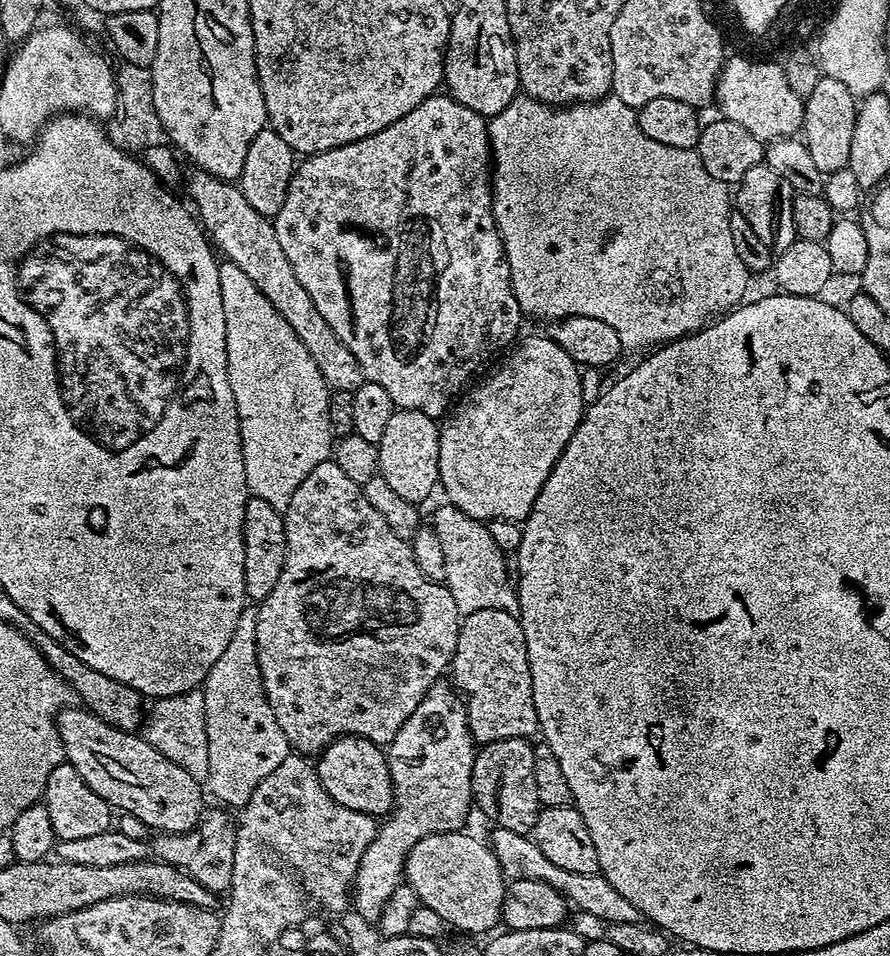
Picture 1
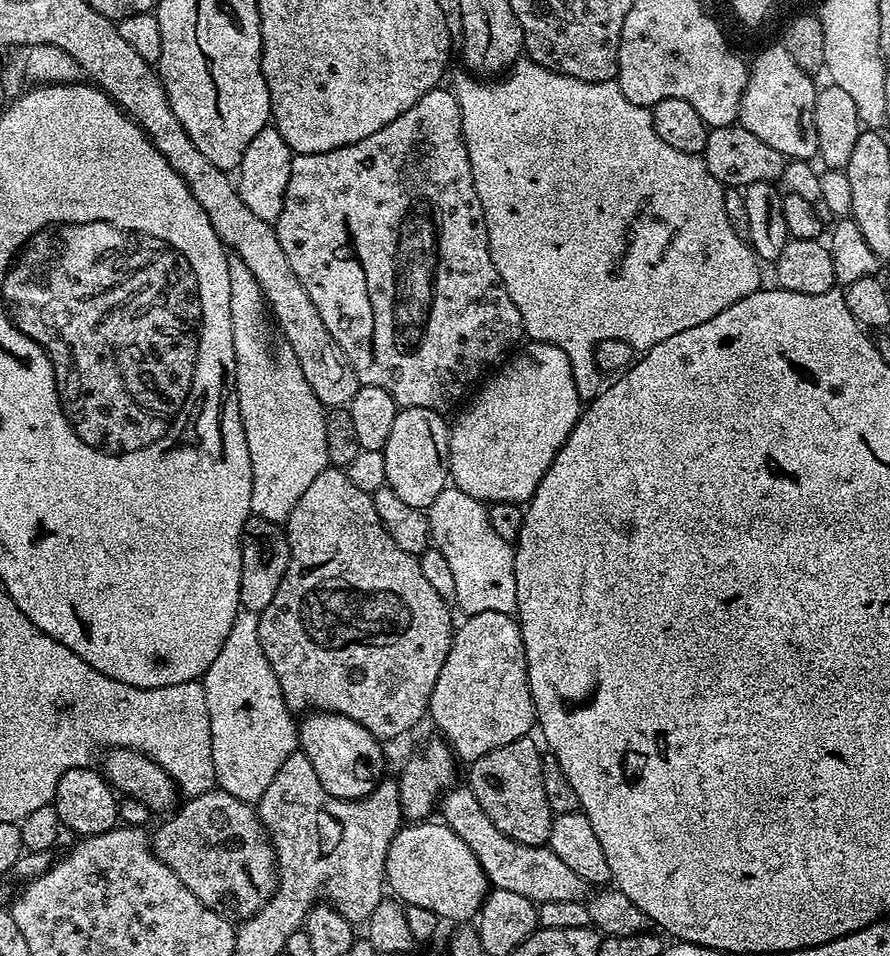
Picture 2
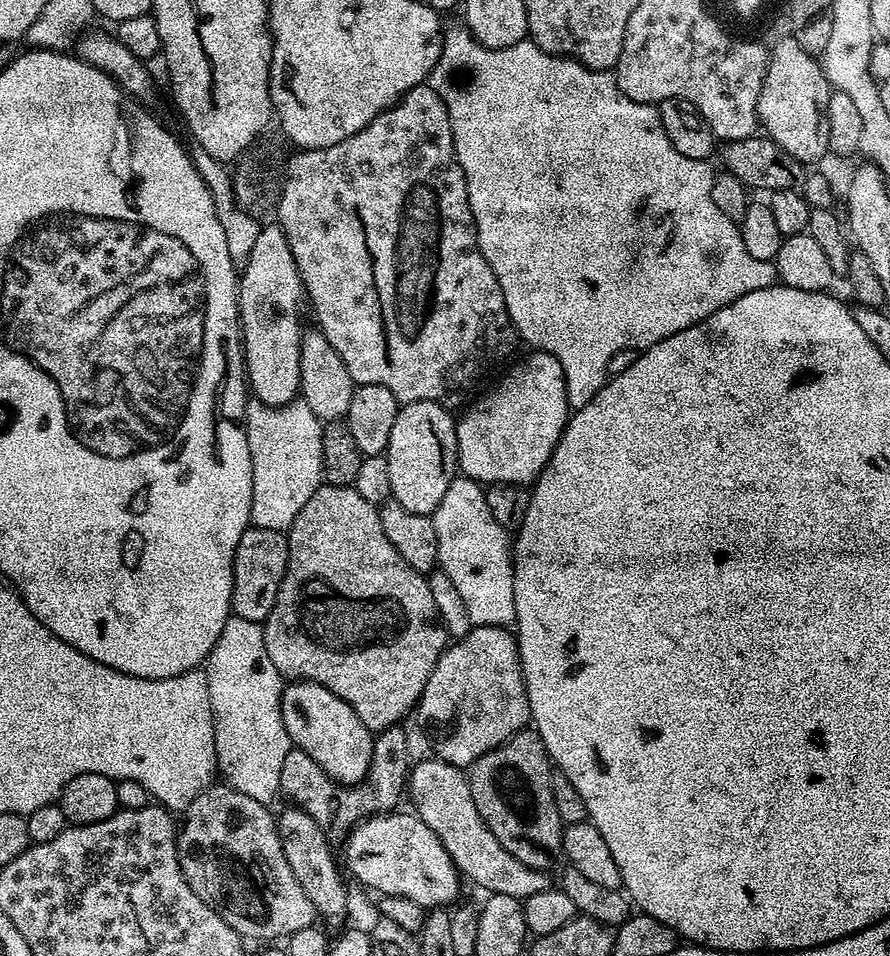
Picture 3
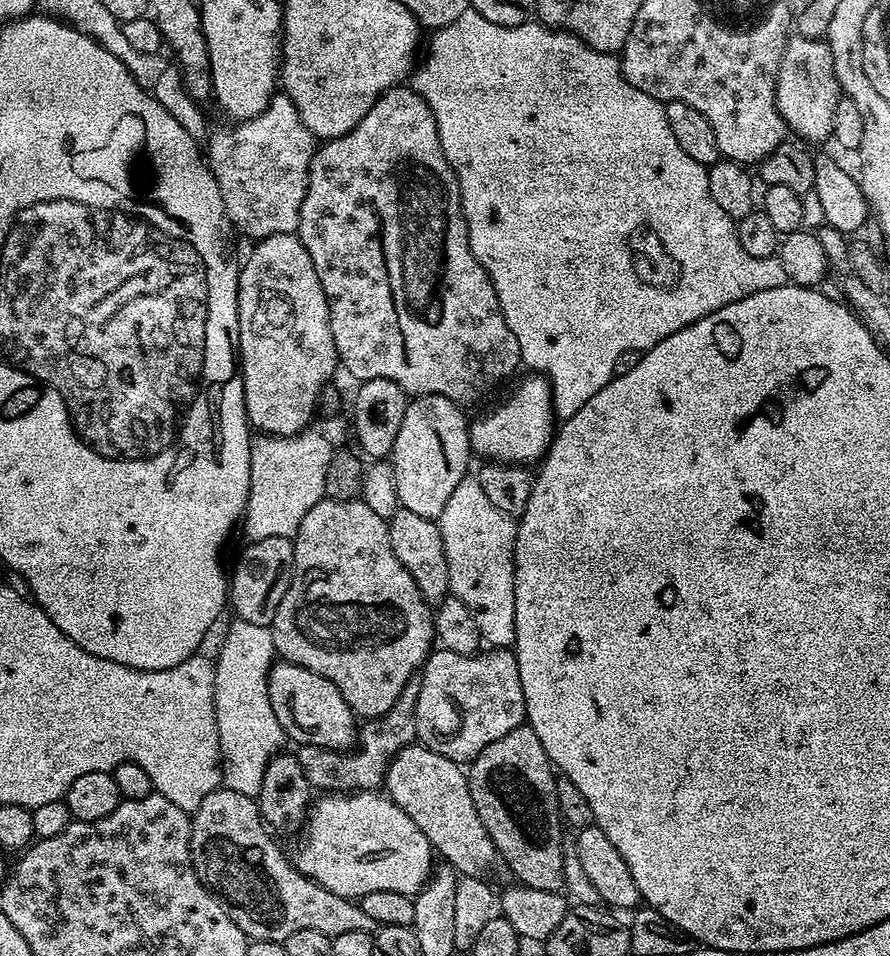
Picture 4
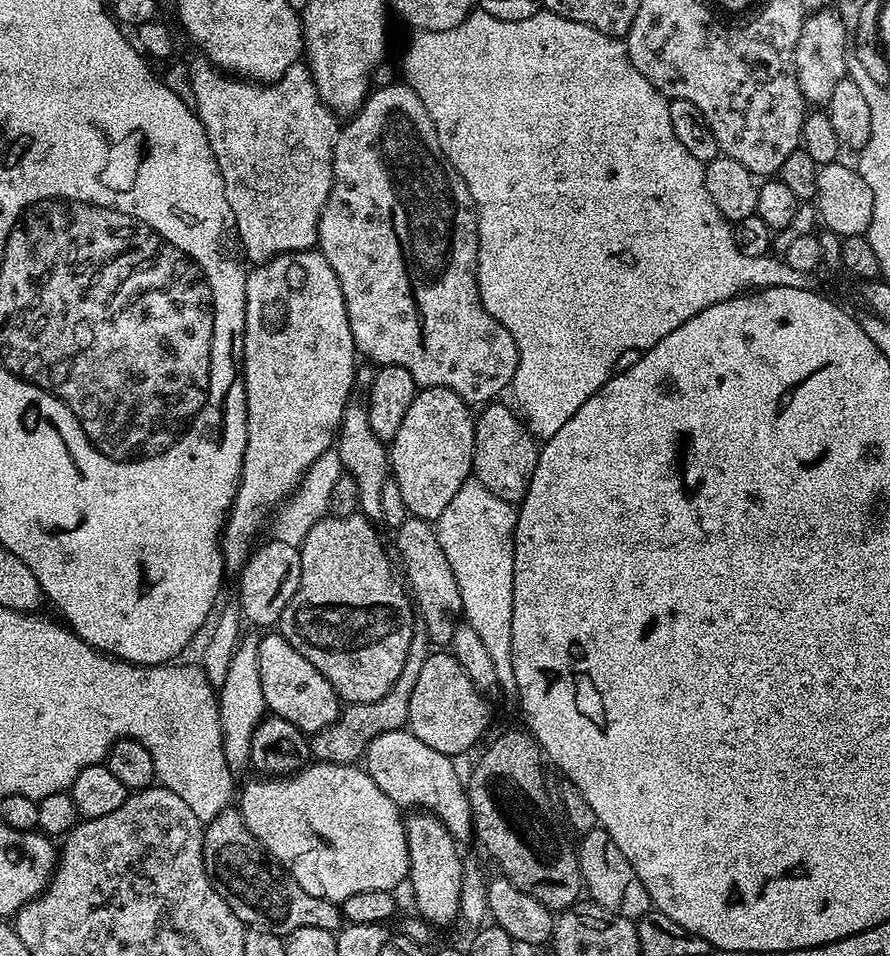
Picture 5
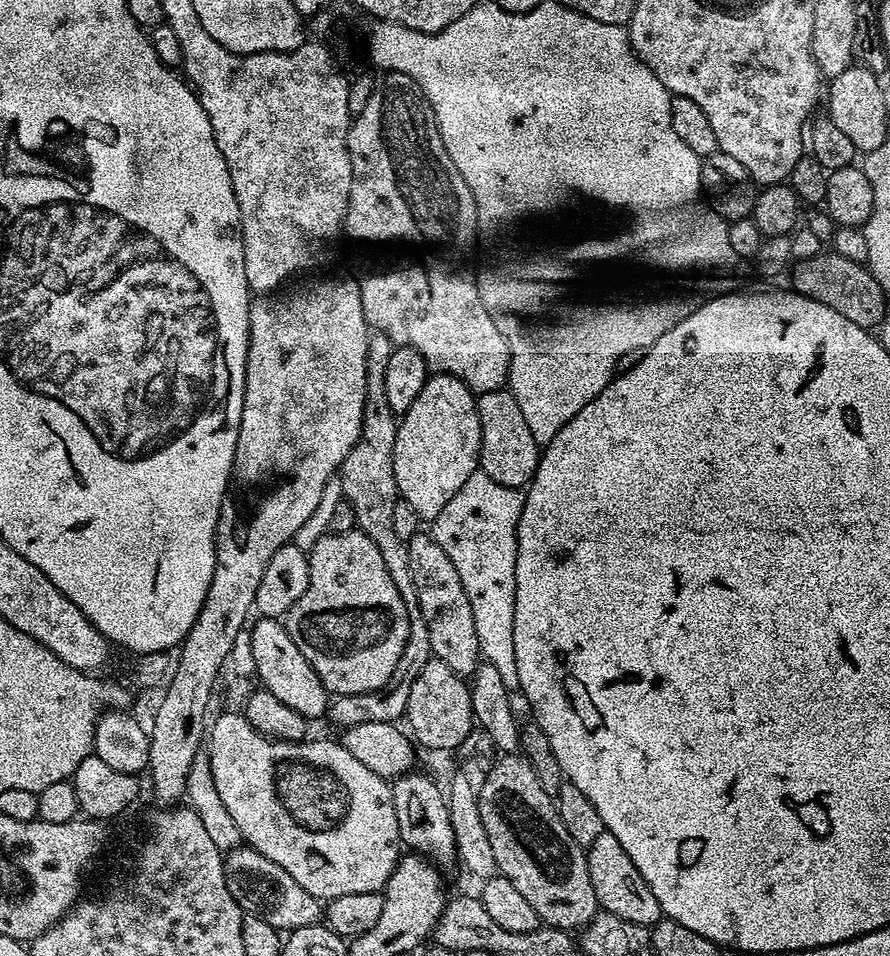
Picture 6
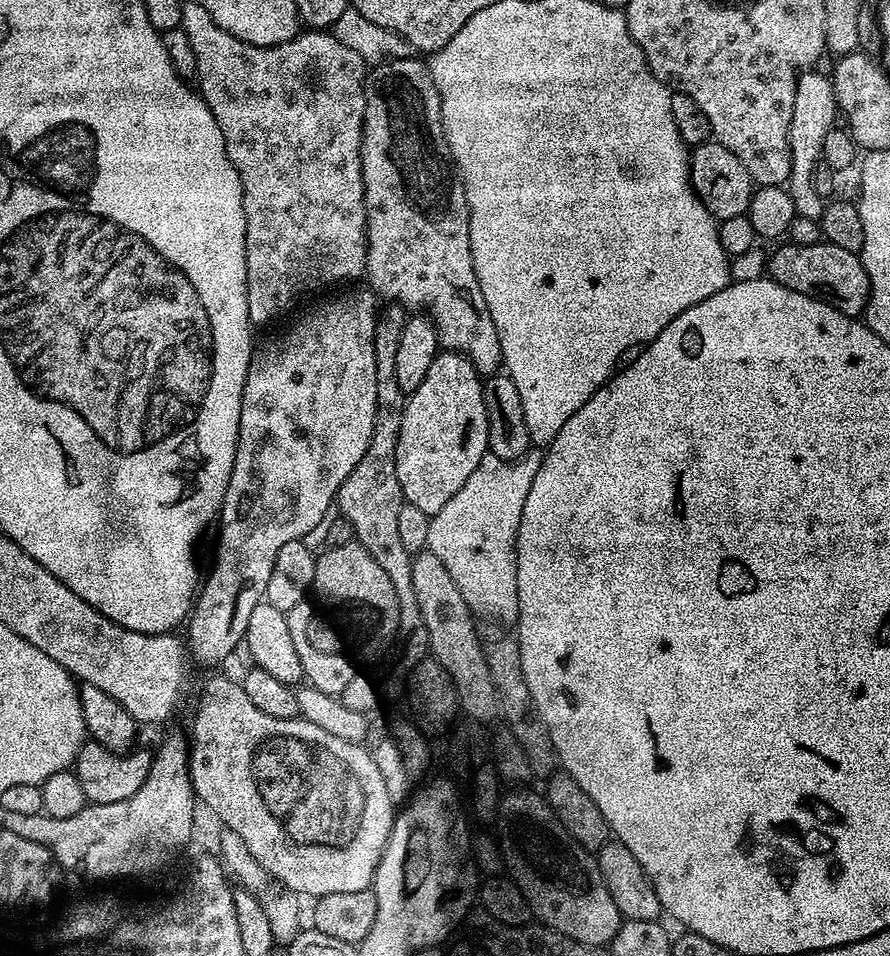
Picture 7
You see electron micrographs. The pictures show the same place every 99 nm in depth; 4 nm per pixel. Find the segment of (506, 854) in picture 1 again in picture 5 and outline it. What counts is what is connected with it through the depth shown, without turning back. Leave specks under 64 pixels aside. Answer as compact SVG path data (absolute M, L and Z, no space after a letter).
M399 728L374 738L364 754L363 763L370 778L378 782L378 790L382 790L382 794L386 794L386 798L393 800L401 809L432 812L446 826L446 830L450 830L456 841L473 839L468 789L452 765L455 764L453 757L438 754L438 750L426 746L422 738Z

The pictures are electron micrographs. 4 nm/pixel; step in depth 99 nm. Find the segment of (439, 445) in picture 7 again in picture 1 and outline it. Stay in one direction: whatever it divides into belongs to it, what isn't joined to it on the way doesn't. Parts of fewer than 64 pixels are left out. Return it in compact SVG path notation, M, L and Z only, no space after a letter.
M402 408L396 411L394 418L390 418L390 423L386 425L386 431L382 433L382 442L378 446L378 462L380 463L379 475L382 478L386 478L386 482L391 486L396 493L402 498L406 498L406 502L414 502L416 505L423 505L423 500L431 494L432 491L437 491L438 485L440 484L440 471L438 470L438 442L440 441L440 424L435 419L426 414L422 414L418 410L413 408Z

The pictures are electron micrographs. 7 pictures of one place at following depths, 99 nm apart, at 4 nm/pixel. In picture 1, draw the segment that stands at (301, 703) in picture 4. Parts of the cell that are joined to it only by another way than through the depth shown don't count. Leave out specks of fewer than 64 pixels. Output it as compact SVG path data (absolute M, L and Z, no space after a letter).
M340 736L319 753L314 767L326 794L350 810L384 818L394 807L392 779L388 769L388 757L381 745L370 742L361 736Z

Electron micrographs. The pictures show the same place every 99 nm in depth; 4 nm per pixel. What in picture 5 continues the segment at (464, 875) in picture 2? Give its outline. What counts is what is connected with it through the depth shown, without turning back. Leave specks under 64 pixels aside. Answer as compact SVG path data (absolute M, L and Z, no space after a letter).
M312 762L292 775L283 775L279 778L256 778L252 780L244 789L238 792L238 810L254 838L262 845L265 852L302 886L302 890L312 892L314 898L324 898L333 902L339 902L346 898L351 898L353 894L362 894L362 890L386 890L392 892L401 883L408 879L408 842L406 840L406 830L404 829L406 820L402 815L398 805L386 798L382 790L378 790L378 782L370 778L370 774L363 767L356 764L325 764L323 762Z

